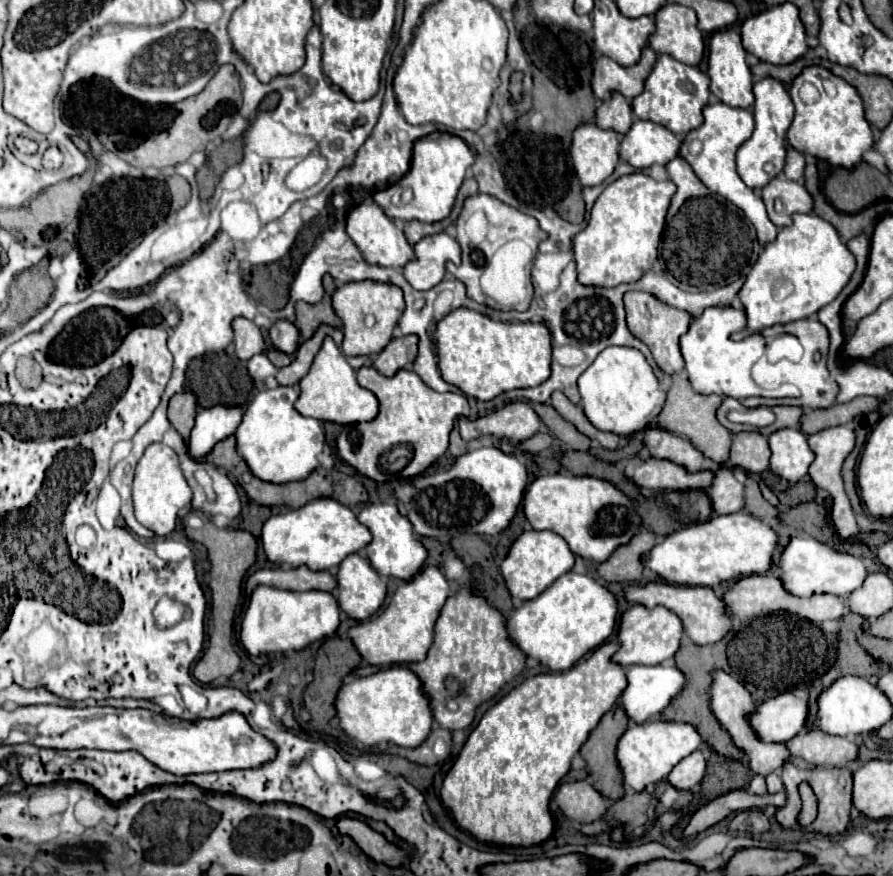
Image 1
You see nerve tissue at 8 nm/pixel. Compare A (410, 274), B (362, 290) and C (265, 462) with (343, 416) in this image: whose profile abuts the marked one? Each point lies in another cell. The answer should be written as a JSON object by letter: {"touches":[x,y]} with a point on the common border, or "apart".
{"A":"apart","B":{"touches":[343,352]},"C":{"touches":[301,413]}}

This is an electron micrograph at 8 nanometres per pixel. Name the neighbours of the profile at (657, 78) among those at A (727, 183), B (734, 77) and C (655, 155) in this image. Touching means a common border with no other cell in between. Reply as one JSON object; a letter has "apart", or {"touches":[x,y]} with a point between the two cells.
{"A":{"touches":[703,120]},"B":{"touches":[709,84]},"C":{"touches":[661,125]}}

